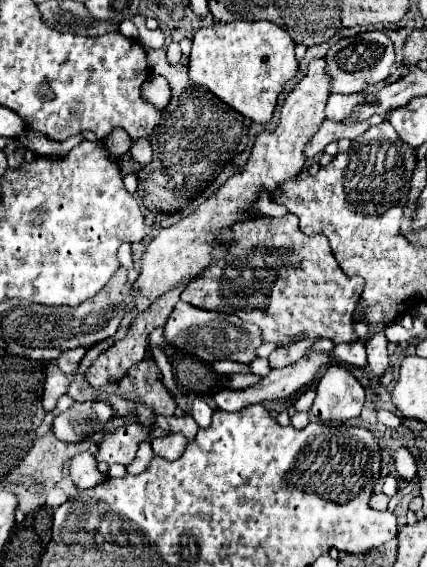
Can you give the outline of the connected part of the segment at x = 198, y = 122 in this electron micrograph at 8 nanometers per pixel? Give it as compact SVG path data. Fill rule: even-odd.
M148 48L148 66L154 74L162 74L172 86L172 98L166 106L162 128L156 132L156 146L152 146L152 160L138 172L138 194L142 206L152 212L176 214L190 200L206 190L214 182L218 172L248 146L246 118L236 110L220 102L214 94L198 90L188 82L188 58L182 56L180 64L170 66L164 56L164 48Z

